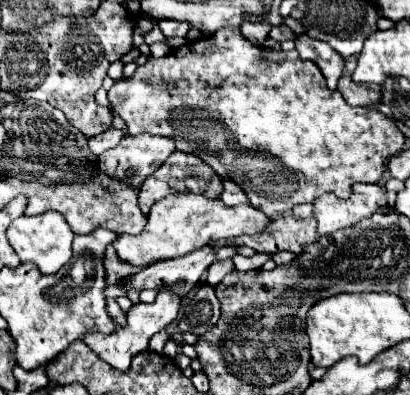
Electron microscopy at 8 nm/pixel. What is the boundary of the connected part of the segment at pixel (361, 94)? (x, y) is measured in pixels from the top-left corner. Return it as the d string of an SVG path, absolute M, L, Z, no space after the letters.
M345 58L344 63L344 74L340 76L340 82L338 82L338 92L344 96L344 100L350 106L374 106L374 104L380 104L382 102L380 90L374 90L374 88L368 88L364 84L352 82L351 76L357 66L357 58Z

